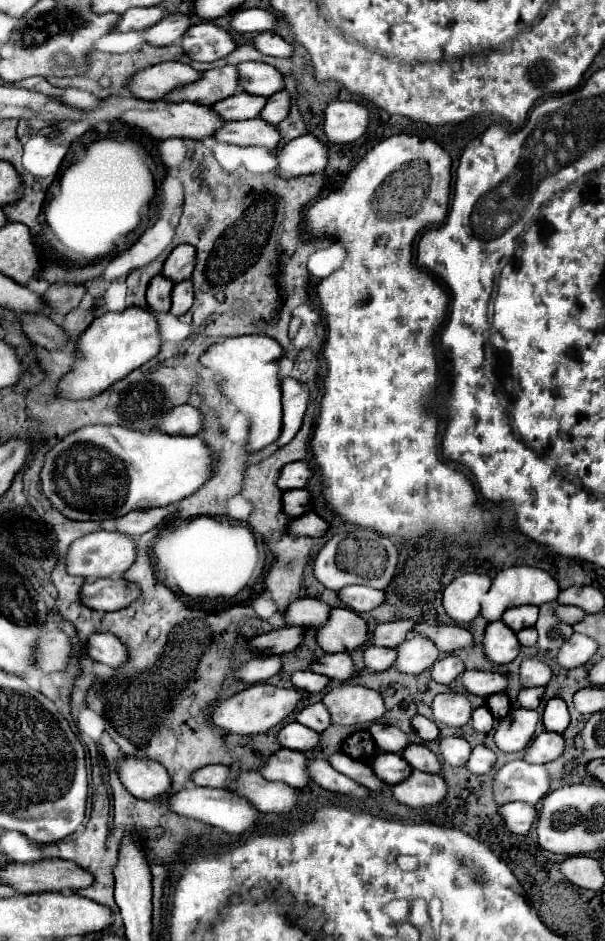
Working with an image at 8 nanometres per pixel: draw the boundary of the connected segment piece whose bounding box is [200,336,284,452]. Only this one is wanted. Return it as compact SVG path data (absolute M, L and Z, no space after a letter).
M236 336L208 348L200 358L202 366L212 368L224 378L222 394L236 406L236 410L250 418L252 426L246 444L250 452L258 452L268 444L274 444L282 432L282 380L278 374L278 360L282 356L284 348L270 336Z

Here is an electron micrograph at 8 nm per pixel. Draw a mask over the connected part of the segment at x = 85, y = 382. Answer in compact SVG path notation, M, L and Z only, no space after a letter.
M128 306L122 312L104 312L94 318L88 330L78 340L78 362L74 364L72 372L62 378L60 392L66 398L90 398L92 394L100 394L124 374L146 364L154 358L162 348L160 338L160 324L156 312L142 306Z

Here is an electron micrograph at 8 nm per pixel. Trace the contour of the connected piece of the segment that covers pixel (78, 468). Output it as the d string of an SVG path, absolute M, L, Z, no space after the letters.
M84 426L58 442L48 454L42 468L42 492L52 506L70 520L106 520L106 516L124 516L132 510L168 506L194 494L216 466L214 452L200 436L172 436L160 430L136 432L124 426Z

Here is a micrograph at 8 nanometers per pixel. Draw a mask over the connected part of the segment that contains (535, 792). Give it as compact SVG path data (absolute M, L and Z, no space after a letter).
M516 760L502 766L494 778L494 796L498 804L528 802L538 804L550 790L550 774L544 766Z

